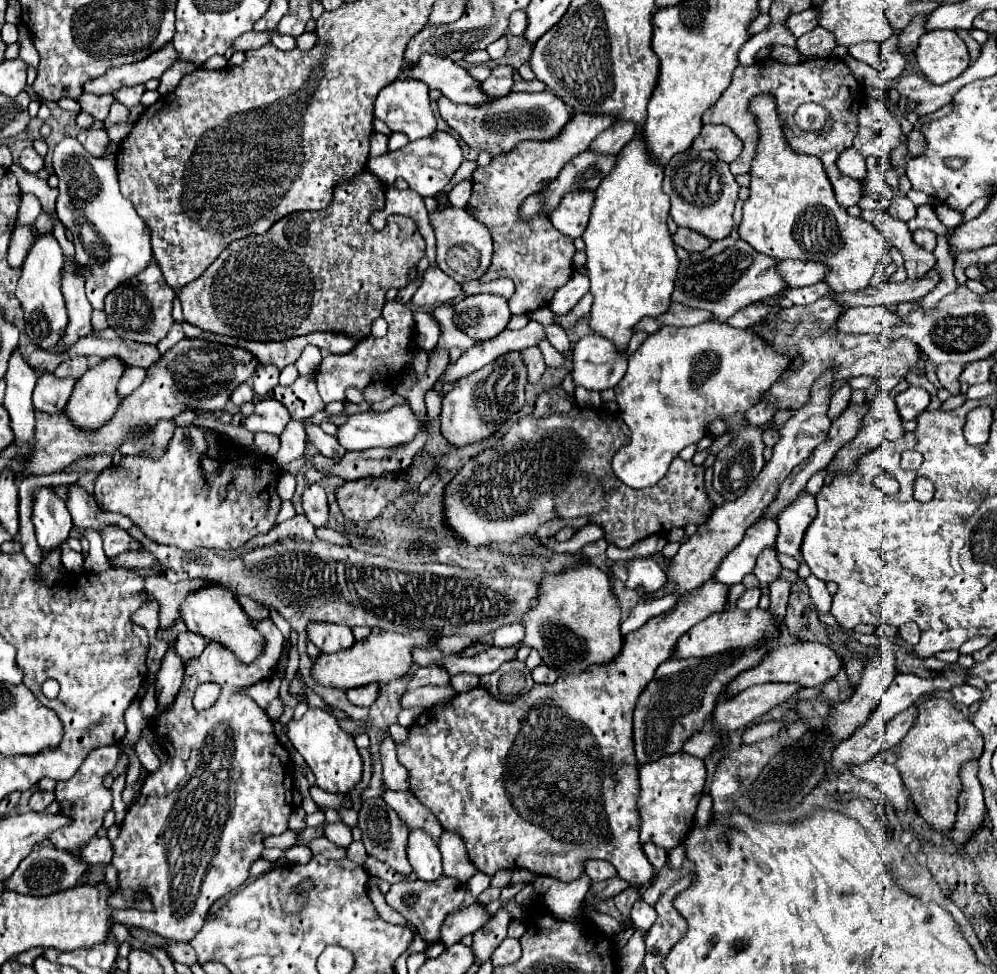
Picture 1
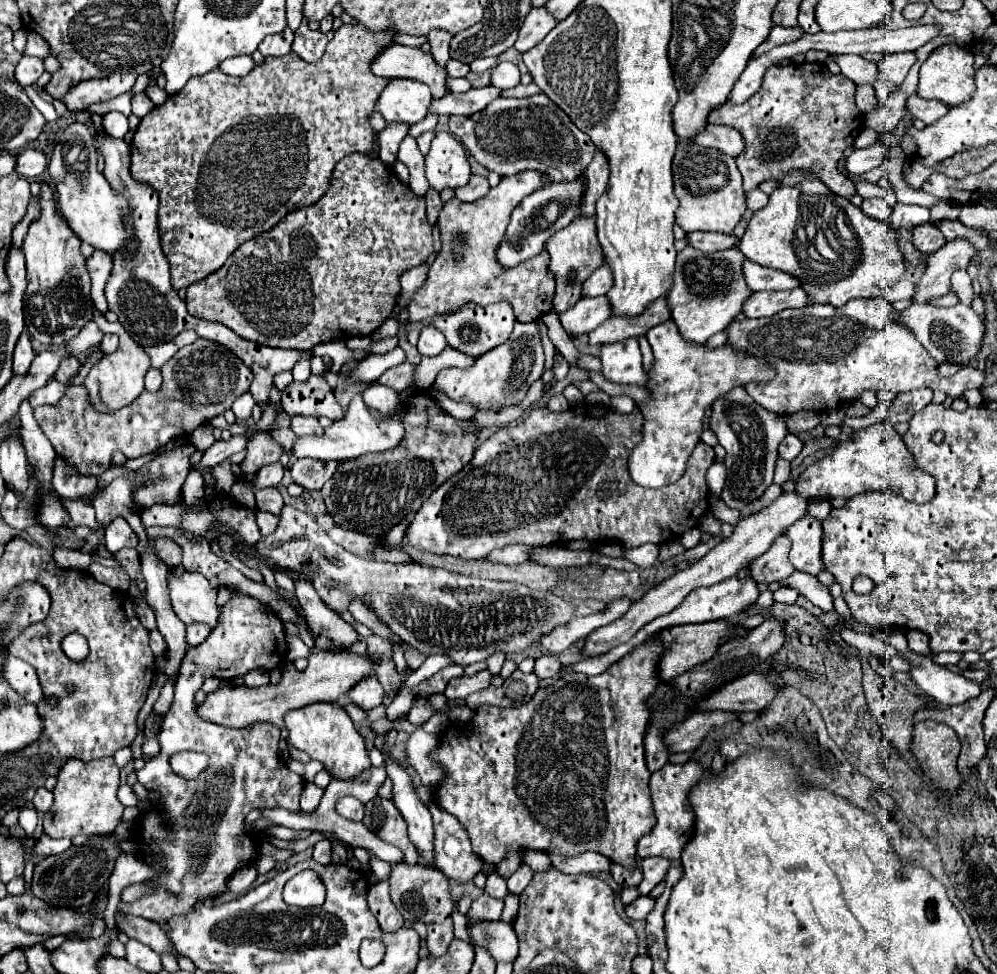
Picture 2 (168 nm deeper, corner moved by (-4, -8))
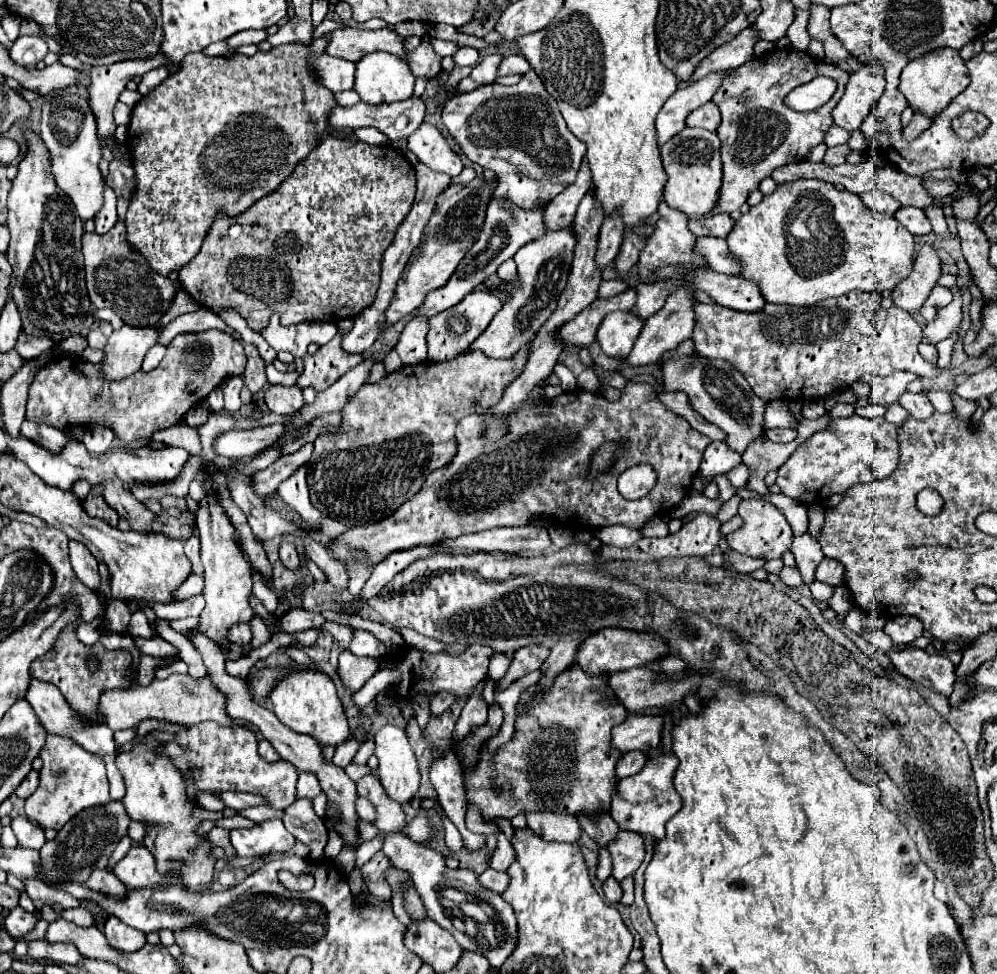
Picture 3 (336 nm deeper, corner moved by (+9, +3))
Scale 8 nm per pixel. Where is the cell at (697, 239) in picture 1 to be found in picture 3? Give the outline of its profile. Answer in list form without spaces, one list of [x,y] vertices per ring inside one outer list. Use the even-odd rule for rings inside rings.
[[[728,213],[698,217],[698,219],[690,219],[688,227],[696,237],[706,237],[706,235],[710,235],[710,237],[728,237],[728,233],[734,227],[734,219]]]

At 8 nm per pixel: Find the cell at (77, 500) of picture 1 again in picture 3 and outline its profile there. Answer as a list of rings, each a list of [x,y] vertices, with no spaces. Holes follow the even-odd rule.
[[[24,421],[22,423],[22,433],[30,439],[34,439],[36,443],[52,449],[54,453],[58,453],[64,445],[66,445],[66,437],[64,433],[60,433],[60,429],[52,429],[52,425],[40,425],[36,421]]]

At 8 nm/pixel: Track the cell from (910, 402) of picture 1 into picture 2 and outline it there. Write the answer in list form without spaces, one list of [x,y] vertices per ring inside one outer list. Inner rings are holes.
[[[919,388],[913,392],[899,394],[889,408],[887,422],[893,426],[899,422],[909,422],[913,418],[913,414],[921,412],[921,408],[925,408],[931,402],[931,398],[933,398],[933,390],[929,390],[929,388]]]

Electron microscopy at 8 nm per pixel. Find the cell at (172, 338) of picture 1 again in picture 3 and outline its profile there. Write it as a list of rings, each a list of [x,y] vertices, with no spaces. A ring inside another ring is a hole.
[[[180,289],[178,293],[176,293],[176,297],[174,297],[174,301],[172,301],[172,305],[170,305],[170,309],[162,315],[162,319],[160,319],[160,325],[168,325],[176,315],[182,315],[182,313],[190,313],[190,311],[196,311],[200,305],[184,291],[184,289]]]

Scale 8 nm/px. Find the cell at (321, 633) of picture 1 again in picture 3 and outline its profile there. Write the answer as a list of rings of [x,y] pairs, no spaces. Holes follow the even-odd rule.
[[[282,541],[282,543],[280,543],[280,559],[282,559],[282,563],[284,563],[288,569],[298,571],[298,567],[300,567],[300,555],[298,555],[296,543],[292,543],[292,541]]]

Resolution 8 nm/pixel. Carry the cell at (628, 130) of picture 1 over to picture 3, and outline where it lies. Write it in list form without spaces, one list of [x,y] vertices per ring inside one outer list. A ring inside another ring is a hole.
[[[584,161],[578,173],[576,183],[572,183],[568,189],[564,189],[558,197],[554,197],[548,207],[544,209],[544,227],[546,231],[556,231],[556,229],[570,229],[580,197],[586,195],[588,187],[592,183],[592,175],[588,169],[588,163]]]

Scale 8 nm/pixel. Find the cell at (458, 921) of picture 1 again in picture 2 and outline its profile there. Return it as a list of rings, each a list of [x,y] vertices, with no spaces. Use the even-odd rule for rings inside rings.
[[[481,894],[477,900],[473,900],[469,912],[467,912],[467,918],[469,920],[487,920],[487,922],[493,922],[493,920],[499,920],[503,912],[503,900],[497,900],[497,898],[491,898],[489,894]]]

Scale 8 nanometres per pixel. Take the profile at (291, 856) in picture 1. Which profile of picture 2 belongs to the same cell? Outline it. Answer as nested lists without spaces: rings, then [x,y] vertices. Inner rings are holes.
[[[321,840],[313,848],[313,860],[319,864],[329,864],[331,862],[331,844],[327,840]]]

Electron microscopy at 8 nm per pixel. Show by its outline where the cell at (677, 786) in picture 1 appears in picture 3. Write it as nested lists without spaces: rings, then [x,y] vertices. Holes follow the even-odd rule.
[[[660,755],[646,761],[644,769],[632,777],[620,779],[616,785],[616,793],[610,803],[610,817],[618,823],[624,831],[634,831],[640,835],[650,833],[654,839],[662,839],[666,835],[668,819],[680,811],[682,799],[672,785],[672,777],[678,767],[678,757],[674,755]]]

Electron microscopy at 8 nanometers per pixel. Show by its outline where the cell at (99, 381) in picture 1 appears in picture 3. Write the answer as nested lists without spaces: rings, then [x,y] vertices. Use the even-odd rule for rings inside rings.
[[[124,325],[114,331],[104,347],[106,359],[102,361],[102,375],[110,381],[120,381],[136,373],[150,347],[158,341],[158,327],[132,327]]]

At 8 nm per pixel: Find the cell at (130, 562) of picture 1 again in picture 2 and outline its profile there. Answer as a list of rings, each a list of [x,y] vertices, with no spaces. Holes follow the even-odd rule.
[[[163,538],[163,540],[155,540],[155,548],[157,548],[157,556],[161,556],[161,562],[165,562],[169,568],[175,568],[181,564],[181,548]]]

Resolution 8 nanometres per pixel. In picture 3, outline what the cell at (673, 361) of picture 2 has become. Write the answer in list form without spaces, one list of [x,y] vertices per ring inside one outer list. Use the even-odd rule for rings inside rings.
[[[654,281],[654,283],[638,283],[636,285],[636,293],[638,293],[638,301],[636,301],[636,315],[640,319],[648,319],[652,313],[656,313],[658,309],[664,307],[664,297],[668,297],[668,293],[672,293],[672,289],[676,289],[676,281]]]

